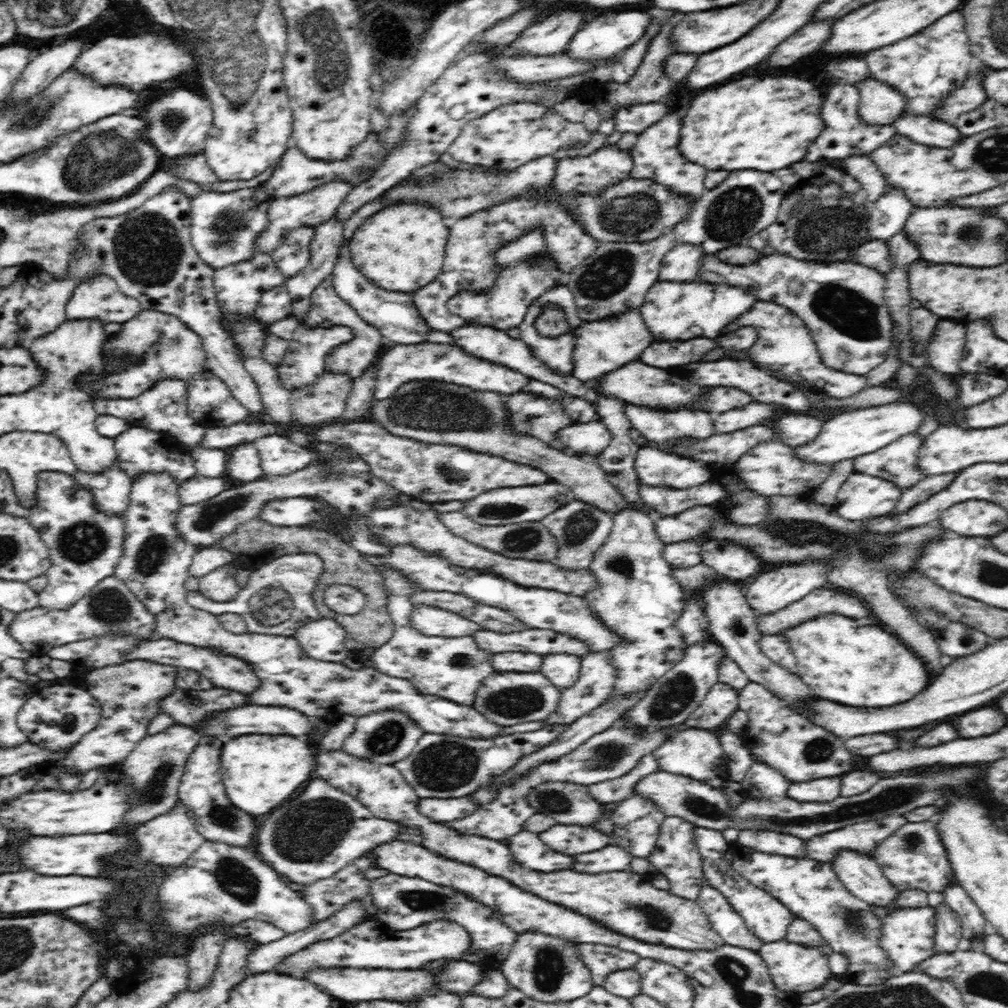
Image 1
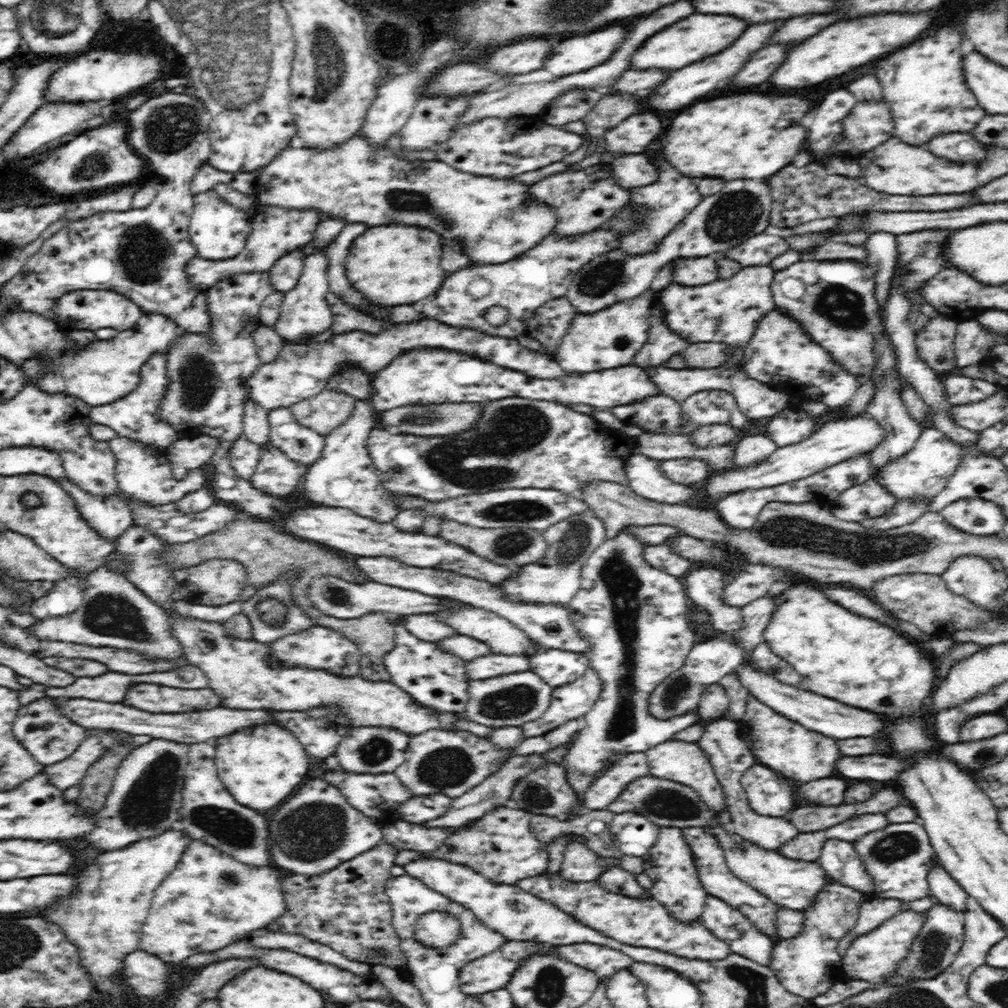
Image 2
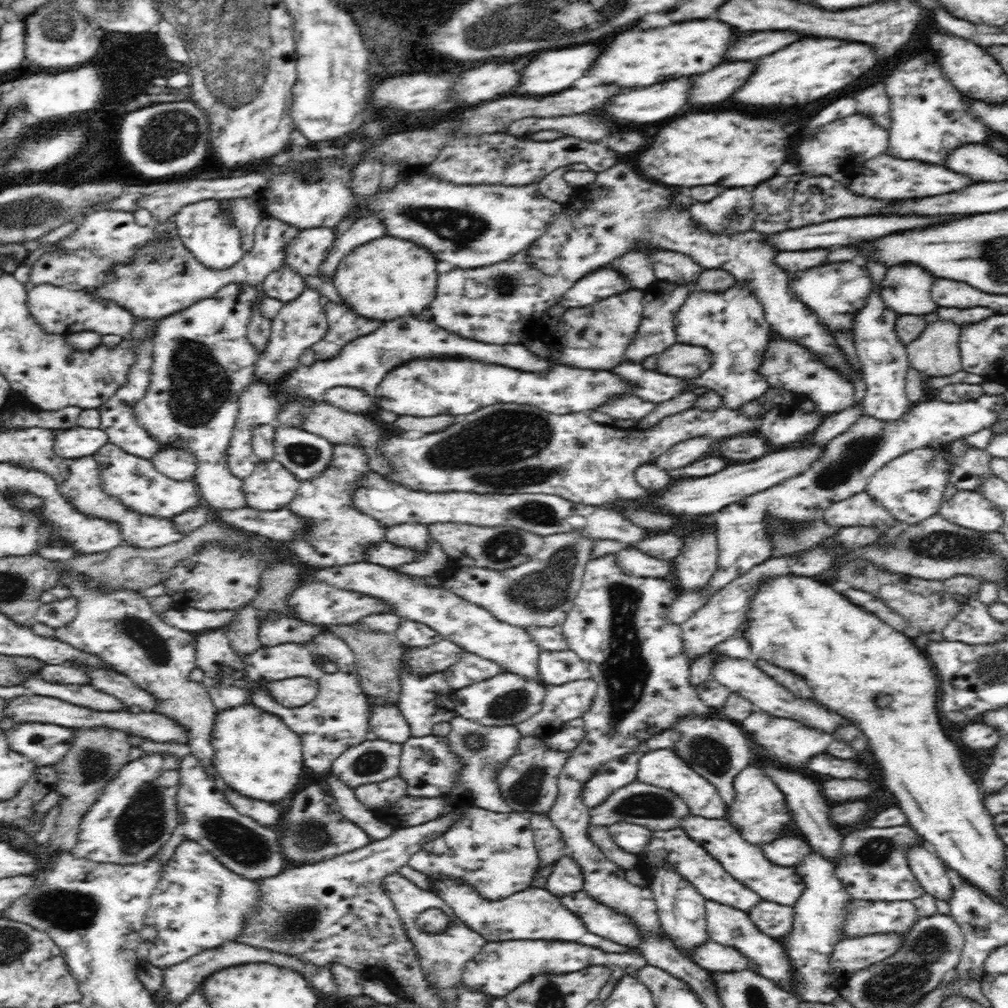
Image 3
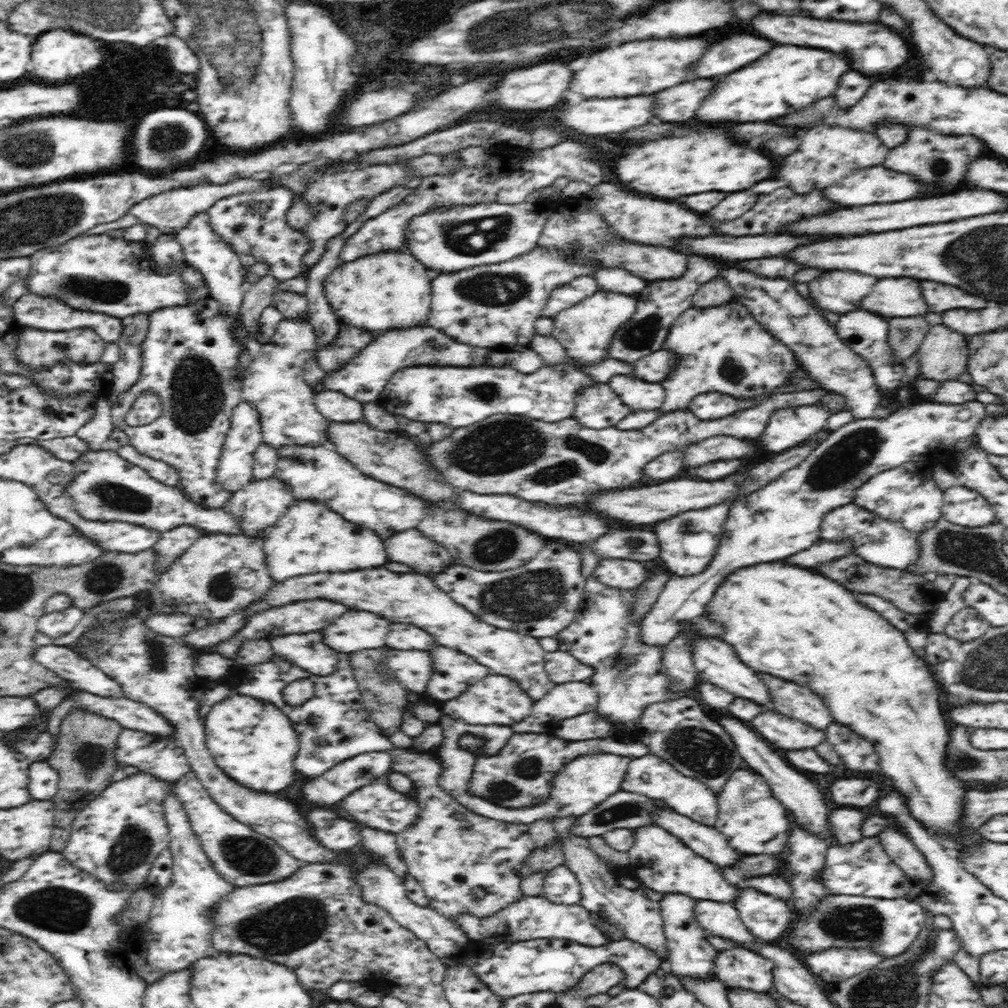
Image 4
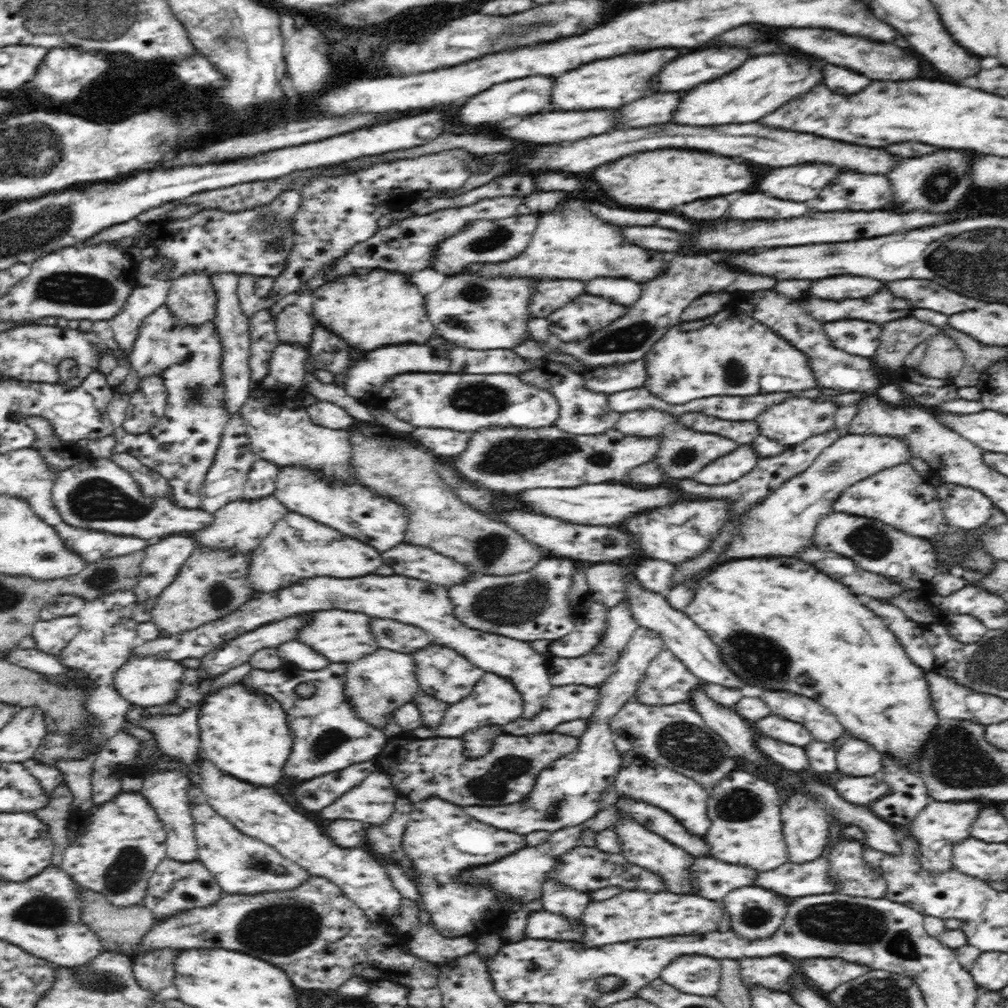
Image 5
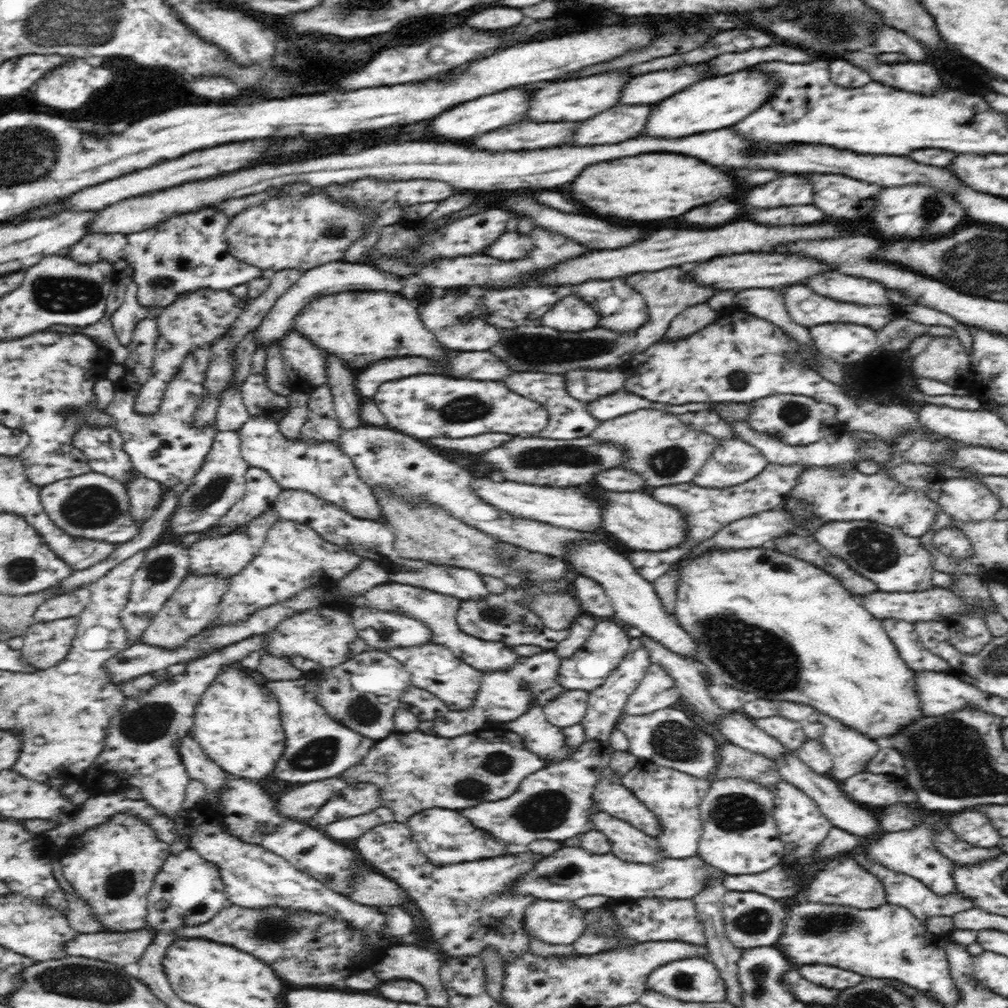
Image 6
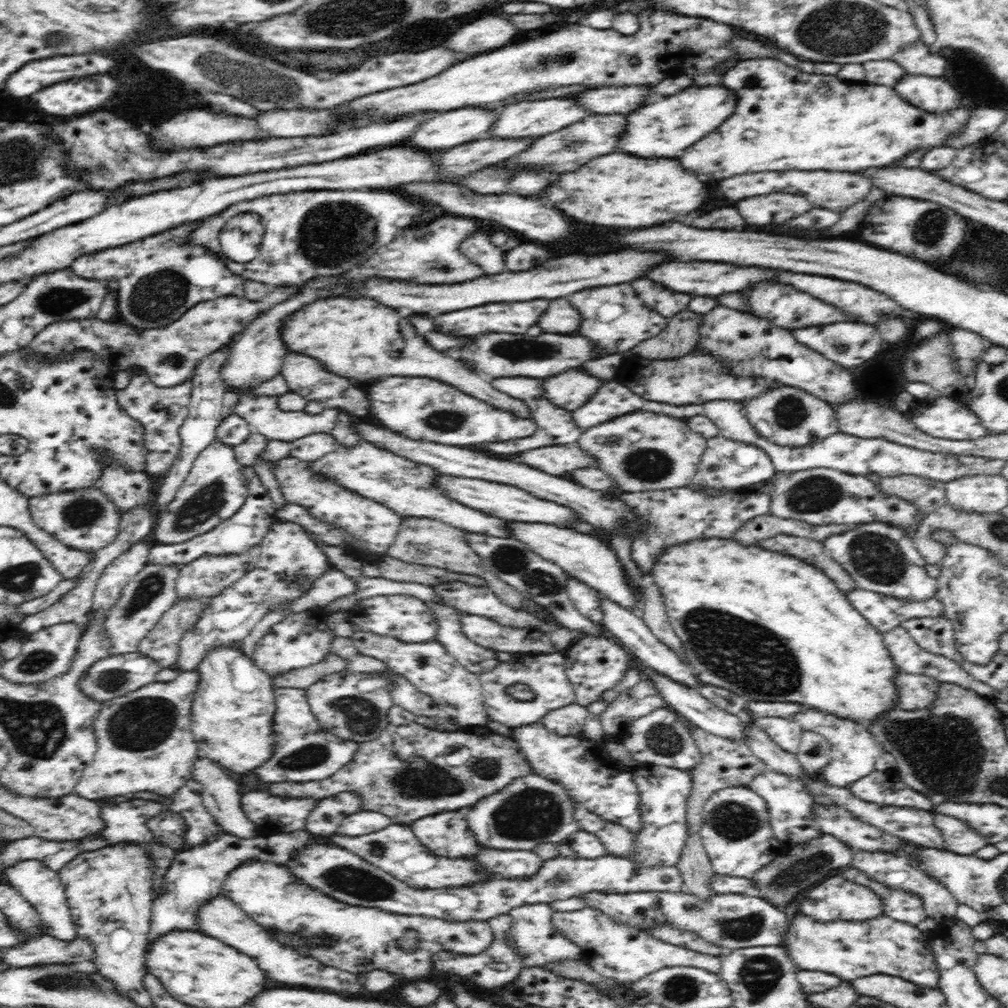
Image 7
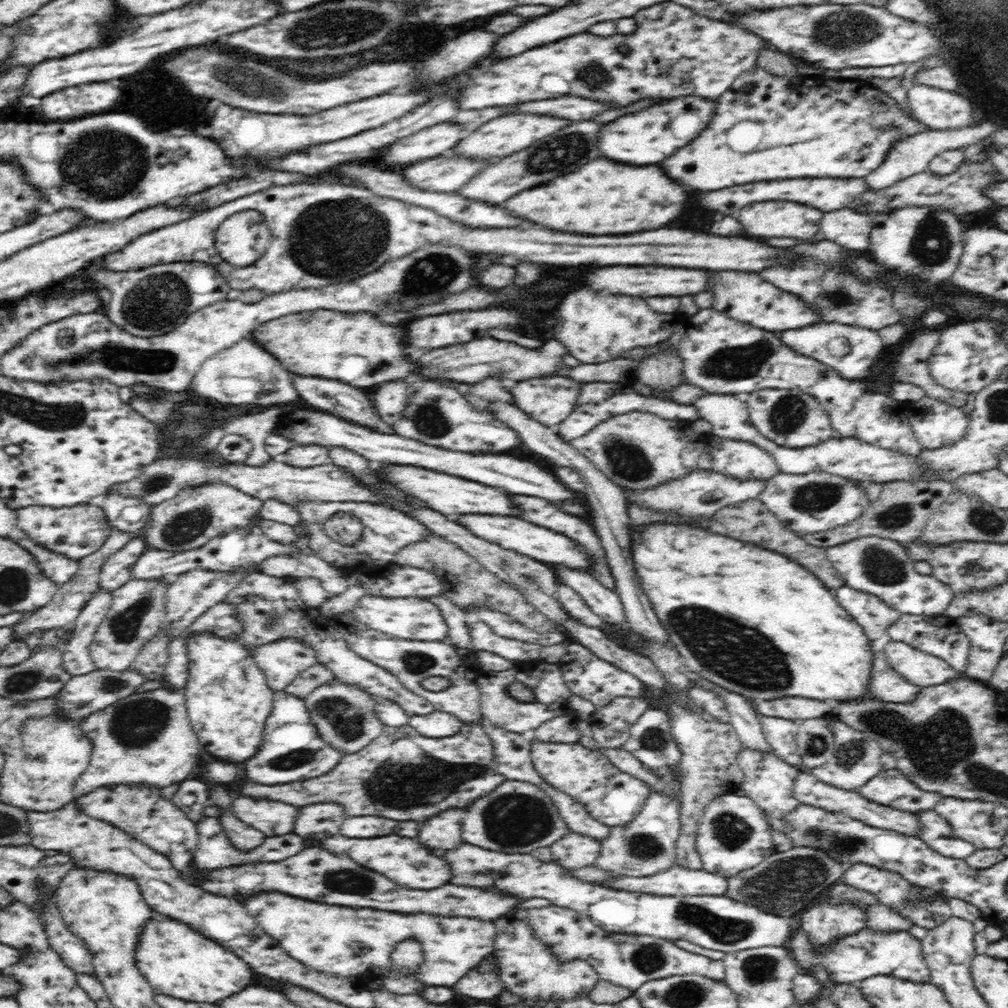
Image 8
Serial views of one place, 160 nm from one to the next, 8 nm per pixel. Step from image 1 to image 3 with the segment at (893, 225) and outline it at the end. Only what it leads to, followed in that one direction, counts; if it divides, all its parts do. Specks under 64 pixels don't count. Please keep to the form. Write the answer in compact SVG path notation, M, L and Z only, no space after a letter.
M868 262L866 268L872 274L874 288L872 288L865 307L858 312L858 316L853 318L851 328L852 340L867 386L862 407L866 415L877 420L896 422L912 406L905 391L907 372L911 364L907 357L906 347L900 342L895 329L895 322L899 314L890 310L883 303L879 293L882 288L880 282L882 282L888 268L880 266L880 264L874 264L874 262Z

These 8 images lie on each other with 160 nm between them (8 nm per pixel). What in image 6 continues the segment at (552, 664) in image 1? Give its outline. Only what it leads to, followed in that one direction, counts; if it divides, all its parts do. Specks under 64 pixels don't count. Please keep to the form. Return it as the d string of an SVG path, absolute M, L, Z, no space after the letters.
M612 617L599 620L591 638L576 652L576 655L561 658L558 674L560 685L570 691L582 690L588 693L599 688L628 653L631 640L628 638L627 629L624 624Z

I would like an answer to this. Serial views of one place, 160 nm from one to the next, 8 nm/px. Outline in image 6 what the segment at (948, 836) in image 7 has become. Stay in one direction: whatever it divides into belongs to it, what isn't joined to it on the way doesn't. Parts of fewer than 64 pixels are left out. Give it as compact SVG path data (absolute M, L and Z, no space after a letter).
M981 812L951 814L949 827L960 840L980 848L992 848L1002 838L1002 836L998 836L998 832L990 824L990 820Z

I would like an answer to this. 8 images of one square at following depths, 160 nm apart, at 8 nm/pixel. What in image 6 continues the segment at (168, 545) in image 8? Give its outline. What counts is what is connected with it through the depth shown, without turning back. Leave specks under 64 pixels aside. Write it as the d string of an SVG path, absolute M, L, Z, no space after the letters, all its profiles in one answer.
M218 431L205 463L194 475L188 488L179 496L177 508L166 524L170 526L170 532L176 535L203 532L215 525L244 496L245 474L250 467L242 458L238 431Z

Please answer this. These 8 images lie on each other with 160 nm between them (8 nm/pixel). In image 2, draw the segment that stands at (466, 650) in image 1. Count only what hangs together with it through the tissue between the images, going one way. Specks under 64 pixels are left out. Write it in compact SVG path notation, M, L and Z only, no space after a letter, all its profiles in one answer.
M398 617L398 620L399 622L394 625L395 648L383 657L391 682L408 693L412 700L431 708L434 712L452 714L464 712L468 702L468 684L470 684L470 678L466 678L468 672L465 664L469 661L442 651L436 643L428 643L412 636L406 630L406 617Z

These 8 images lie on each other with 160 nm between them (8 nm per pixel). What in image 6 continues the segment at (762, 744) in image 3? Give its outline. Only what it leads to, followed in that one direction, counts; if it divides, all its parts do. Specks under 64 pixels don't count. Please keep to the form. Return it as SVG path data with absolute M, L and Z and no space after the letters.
M778 716L753 720L764 732L773 736L778 742L784 744L788 751L796 751L802 747L802 742L807 739L805 730L802 730L800 723Z

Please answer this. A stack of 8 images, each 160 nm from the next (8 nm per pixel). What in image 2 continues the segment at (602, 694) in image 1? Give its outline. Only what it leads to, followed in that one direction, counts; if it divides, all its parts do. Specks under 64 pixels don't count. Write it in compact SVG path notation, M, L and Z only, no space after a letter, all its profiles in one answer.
M591 668L572 683L553 690L553 699L546 712L536 720L521 726L525 737L546 734L565 722L583 717L599 699L602 681Z

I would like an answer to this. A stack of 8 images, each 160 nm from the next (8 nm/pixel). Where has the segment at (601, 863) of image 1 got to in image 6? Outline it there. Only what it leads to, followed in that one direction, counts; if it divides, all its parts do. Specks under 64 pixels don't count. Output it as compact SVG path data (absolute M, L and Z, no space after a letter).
M536 899L525 910L523 928L542 942L573 945L586 928L584 914L570 900Z

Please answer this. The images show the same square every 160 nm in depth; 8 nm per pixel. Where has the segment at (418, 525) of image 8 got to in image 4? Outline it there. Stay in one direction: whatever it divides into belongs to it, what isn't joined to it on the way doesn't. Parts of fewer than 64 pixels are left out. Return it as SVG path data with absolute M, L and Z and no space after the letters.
M309 316L283 318L276 326L270 341L262 344L241 380L240 401L253 404L262 423L262 438L268 446L325 446L330 445L326 430L329 422L318 412L314 404L314 389L304 380L304 364L314 358L317 349L314 329L307 320Z

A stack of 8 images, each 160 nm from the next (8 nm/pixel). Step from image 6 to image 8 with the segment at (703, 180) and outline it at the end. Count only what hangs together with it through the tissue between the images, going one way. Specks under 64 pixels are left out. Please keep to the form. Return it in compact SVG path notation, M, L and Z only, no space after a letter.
M598 158L598 160L592 160L584 166L580 166L578 170L574 170L566 176L558 176L558 178L550 180L544 186L536 186L536 188L530 188L526 192L512 196L510 200L506 200L502 204L502 208L506 208L510 216L548 226L552 230L572 232L572 234L594 234L594 236L608 234L610 236L610 234L634 234L634 232L642 232L646 228L662 228L664 224L668 224L682 212L686 202L688 202L688 194L682 190L680 184L670 180L662 172L660 166L636 168L636 166L618 164L618 162L612 162L606 158Z

